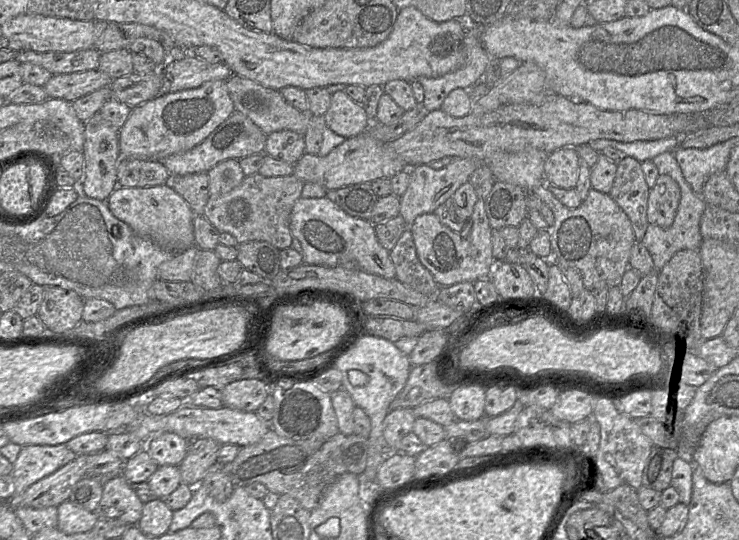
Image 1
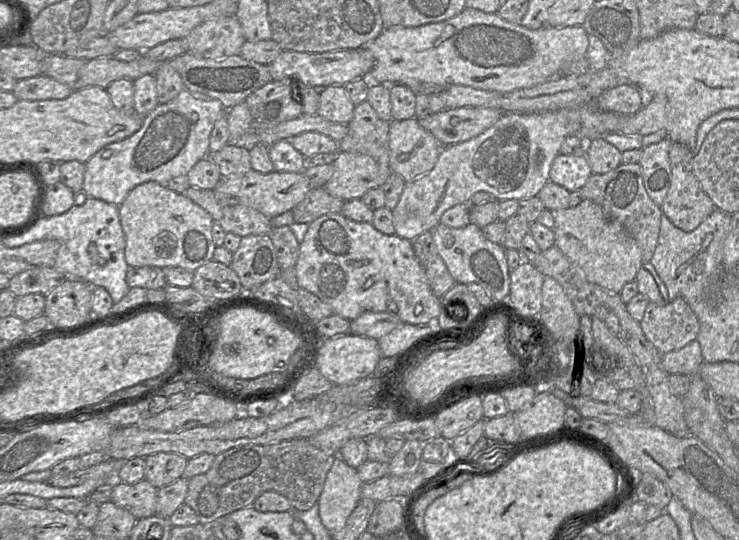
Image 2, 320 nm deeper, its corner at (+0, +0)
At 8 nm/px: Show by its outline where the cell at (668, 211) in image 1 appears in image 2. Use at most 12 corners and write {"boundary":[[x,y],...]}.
{"boundary":[[681,143],[669,151],[671,184],[661,205],[694,231],[715,209]]}

